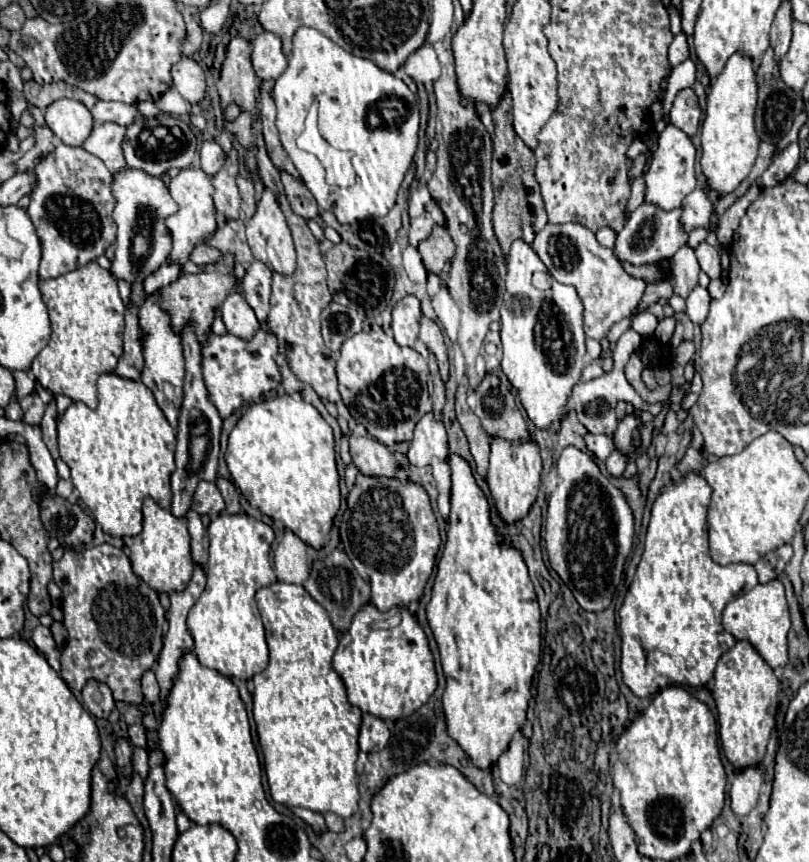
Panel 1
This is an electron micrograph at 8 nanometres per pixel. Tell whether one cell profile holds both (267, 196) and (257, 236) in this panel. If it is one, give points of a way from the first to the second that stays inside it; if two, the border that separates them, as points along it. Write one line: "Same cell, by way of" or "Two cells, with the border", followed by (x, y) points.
Same cell, by way of (254, 233)

